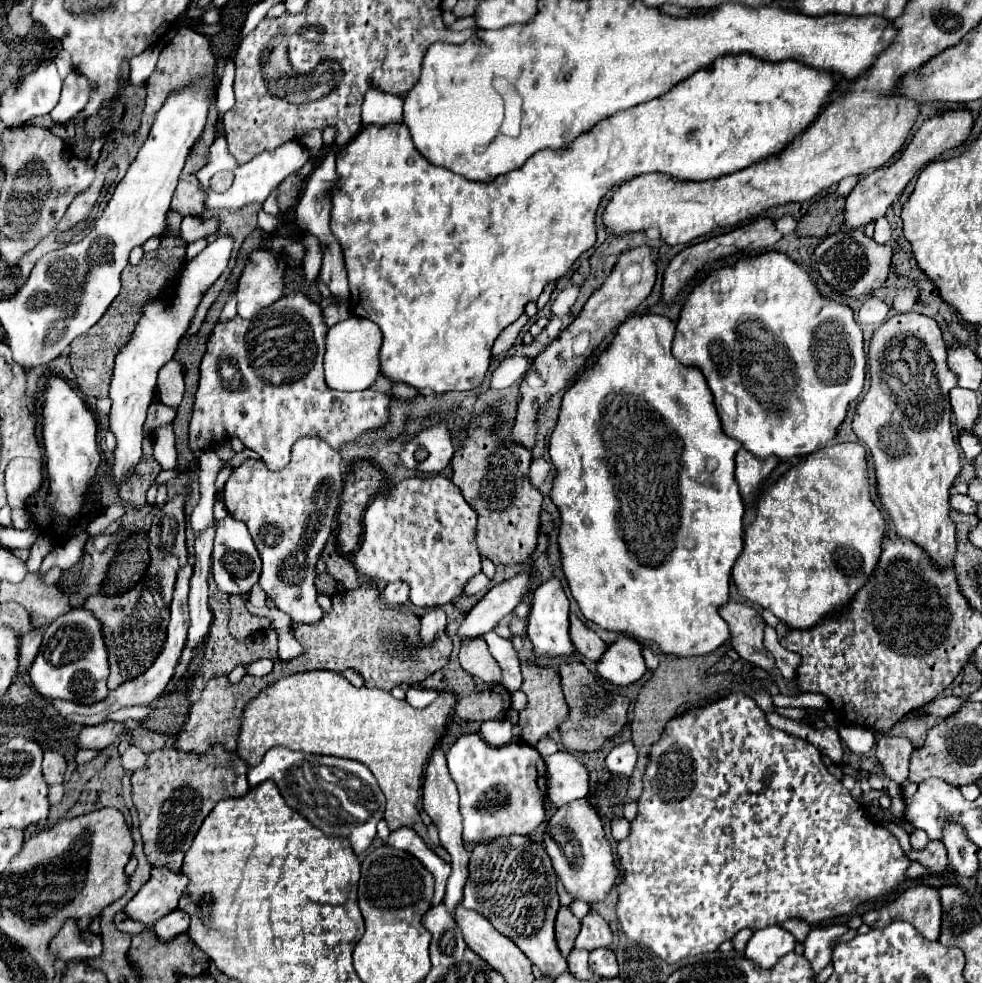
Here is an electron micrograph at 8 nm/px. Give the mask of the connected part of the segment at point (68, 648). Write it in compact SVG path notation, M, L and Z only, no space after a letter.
M72 608L46 628L44 640L28 674L34 690L40 696L72 700L78 704L94 704L108 696L108 670L108 652L100 622L84 608Z

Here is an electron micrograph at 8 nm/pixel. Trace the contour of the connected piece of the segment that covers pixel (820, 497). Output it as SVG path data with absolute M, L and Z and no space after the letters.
M858 442L820 448L816 456L800 460L778 482L770 484L758 500L756 520L746 526L744 550L738 556L732 578L742 598L768 608L790 628L808 630L824 616L842 610L848 598L864 586L878 564L880 542L886 530L882 512L874 506L866 476L866 450Z

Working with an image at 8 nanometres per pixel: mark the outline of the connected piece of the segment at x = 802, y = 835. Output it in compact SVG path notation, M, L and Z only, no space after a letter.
M732 692L726 698L710 702L702 708L694 708L684 716L678 716L668 722L664 734L650 750L650 764L644 774L644 792L638 800L638 814L630 822L630 838L618 842L616 854L622 866L620 884L616 886L618 890L616 912L622 930L630 940L652 948L668 964L674 964L686 956L714 952L722 942L732 940L734 934L740 932L742 928L760 930L772 924L782 924L784 920L790 918L800 918L810 924L816 924L838 914L848 914L856 906L888 896L894 888L902 886L902 882L906 880L904 872L910 864L898 840L884 826L874 824L866 816L864 806L856 802L850 796L850 792L840 784L840 780L826 770L818 748L812 746L808 740L772 728L766 722L764 712L754 704L754 700L738 692Z

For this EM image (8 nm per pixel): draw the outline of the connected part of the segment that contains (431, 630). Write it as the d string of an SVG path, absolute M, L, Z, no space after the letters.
M432 608L422 616L422 628L420 628L420 640L424 644L430 644L436 640L438 632L446 628L446 614L442 608Z

